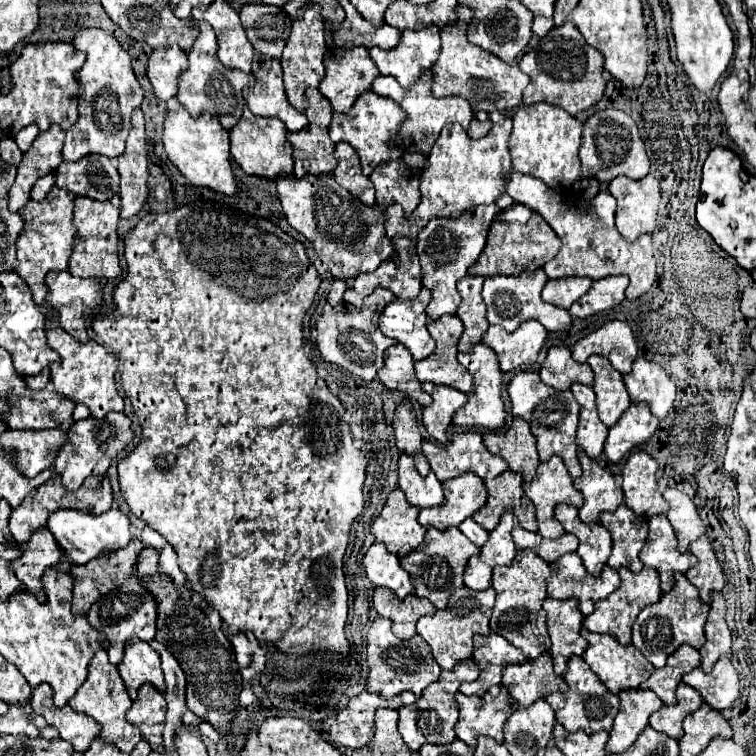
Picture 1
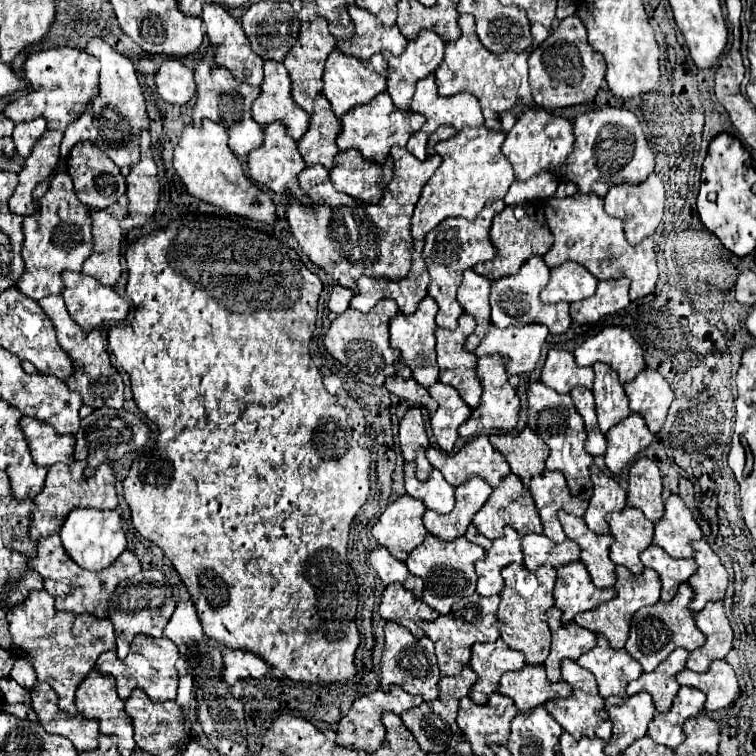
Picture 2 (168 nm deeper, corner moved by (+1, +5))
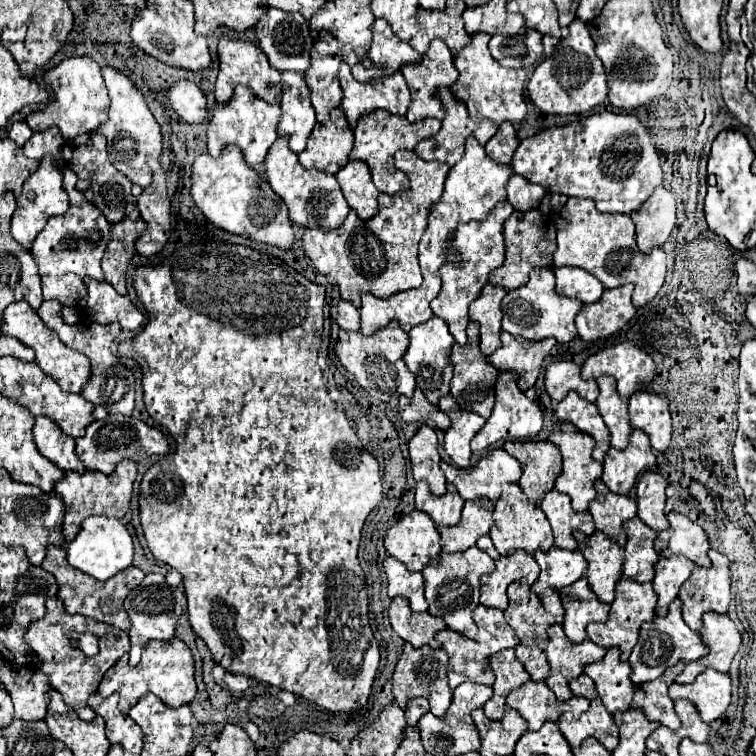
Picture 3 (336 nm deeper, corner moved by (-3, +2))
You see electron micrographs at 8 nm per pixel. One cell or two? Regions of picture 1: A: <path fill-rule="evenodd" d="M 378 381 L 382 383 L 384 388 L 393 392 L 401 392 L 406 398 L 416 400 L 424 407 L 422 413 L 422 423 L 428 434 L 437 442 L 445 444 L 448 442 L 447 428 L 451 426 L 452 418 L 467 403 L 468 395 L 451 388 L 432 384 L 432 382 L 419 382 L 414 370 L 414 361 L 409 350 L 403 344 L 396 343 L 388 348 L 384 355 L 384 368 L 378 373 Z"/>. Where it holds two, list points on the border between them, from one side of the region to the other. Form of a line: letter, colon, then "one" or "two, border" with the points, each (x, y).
A: two, border (422, 383), (421, 386), (430, 395), (432, 400), (430, 404), (424, 407)

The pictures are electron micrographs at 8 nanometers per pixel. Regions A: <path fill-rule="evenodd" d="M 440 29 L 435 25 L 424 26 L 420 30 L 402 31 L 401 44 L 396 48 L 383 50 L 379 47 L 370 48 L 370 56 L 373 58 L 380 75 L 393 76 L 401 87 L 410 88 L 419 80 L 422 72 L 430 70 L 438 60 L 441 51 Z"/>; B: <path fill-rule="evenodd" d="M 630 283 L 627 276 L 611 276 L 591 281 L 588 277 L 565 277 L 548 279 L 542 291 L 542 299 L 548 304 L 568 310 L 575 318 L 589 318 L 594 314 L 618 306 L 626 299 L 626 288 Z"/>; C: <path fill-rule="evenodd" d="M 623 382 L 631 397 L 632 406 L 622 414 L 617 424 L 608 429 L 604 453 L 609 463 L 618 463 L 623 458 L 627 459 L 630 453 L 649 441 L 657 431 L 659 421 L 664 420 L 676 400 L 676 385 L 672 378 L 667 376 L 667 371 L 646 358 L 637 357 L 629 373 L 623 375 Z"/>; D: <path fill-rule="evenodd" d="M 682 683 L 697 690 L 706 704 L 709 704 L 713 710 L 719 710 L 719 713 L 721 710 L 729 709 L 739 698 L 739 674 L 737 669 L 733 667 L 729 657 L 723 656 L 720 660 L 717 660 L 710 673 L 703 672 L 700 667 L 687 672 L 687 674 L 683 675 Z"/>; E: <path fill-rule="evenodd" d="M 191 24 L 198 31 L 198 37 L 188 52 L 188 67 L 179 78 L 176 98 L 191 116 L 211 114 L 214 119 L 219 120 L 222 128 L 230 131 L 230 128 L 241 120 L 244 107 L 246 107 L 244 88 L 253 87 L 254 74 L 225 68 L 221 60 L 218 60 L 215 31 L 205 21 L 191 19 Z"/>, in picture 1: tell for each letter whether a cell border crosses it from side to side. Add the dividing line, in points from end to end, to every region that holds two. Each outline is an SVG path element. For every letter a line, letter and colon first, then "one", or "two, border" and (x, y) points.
A: one
B: two, border (592, 281), (587, 291), (568, 310)
C: two, border (632, 404), (643, 402), (659, 420)
D: one
E: one

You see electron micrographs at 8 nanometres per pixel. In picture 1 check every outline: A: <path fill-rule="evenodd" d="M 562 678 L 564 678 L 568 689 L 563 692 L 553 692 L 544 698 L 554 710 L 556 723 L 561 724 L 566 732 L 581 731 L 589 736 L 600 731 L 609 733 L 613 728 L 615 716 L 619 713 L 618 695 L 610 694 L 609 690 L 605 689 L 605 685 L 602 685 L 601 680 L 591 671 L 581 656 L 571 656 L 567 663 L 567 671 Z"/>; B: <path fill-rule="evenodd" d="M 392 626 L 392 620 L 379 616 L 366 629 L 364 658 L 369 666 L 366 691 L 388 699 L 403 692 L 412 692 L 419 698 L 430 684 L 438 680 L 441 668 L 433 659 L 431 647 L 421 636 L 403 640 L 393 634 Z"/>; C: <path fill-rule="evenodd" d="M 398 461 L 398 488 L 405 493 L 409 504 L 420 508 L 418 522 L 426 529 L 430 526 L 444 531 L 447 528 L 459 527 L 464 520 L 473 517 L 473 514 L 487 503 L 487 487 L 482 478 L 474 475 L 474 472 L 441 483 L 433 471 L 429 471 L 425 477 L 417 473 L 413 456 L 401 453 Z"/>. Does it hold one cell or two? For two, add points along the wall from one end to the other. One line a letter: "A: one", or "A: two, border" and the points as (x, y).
A: one
B: one
C: two, border (442, 483), (444, 504), (420, 509)

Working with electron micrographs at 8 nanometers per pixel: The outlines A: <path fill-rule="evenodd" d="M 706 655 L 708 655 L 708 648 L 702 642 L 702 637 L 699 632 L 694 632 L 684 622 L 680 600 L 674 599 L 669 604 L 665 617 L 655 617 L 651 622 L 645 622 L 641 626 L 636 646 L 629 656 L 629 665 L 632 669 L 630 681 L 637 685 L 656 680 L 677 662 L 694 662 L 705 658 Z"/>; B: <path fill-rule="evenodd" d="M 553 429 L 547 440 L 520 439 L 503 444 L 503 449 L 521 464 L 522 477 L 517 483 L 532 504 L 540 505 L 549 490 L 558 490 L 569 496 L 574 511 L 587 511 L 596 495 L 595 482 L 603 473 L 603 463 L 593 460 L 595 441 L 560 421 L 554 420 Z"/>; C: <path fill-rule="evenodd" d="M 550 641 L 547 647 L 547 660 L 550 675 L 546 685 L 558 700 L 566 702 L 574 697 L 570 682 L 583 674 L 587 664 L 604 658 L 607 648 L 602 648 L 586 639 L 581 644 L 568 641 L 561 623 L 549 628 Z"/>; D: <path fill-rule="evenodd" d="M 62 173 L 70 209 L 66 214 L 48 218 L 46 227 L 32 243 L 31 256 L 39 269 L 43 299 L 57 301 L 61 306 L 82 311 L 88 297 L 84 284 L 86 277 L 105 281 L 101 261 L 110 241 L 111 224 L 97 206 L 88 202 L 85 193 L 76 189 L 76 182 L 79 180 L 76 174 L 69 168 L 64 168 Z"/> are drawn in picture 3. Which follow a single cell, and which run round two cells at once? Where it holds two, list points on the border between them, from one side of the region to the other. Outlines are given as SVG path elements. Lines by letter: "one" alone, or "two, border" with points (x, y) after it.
A: one
B: two, border (547, 439), (556, 446), (562, 459), (562, 469), (554, 483), (555, 489)
C: one
D: one

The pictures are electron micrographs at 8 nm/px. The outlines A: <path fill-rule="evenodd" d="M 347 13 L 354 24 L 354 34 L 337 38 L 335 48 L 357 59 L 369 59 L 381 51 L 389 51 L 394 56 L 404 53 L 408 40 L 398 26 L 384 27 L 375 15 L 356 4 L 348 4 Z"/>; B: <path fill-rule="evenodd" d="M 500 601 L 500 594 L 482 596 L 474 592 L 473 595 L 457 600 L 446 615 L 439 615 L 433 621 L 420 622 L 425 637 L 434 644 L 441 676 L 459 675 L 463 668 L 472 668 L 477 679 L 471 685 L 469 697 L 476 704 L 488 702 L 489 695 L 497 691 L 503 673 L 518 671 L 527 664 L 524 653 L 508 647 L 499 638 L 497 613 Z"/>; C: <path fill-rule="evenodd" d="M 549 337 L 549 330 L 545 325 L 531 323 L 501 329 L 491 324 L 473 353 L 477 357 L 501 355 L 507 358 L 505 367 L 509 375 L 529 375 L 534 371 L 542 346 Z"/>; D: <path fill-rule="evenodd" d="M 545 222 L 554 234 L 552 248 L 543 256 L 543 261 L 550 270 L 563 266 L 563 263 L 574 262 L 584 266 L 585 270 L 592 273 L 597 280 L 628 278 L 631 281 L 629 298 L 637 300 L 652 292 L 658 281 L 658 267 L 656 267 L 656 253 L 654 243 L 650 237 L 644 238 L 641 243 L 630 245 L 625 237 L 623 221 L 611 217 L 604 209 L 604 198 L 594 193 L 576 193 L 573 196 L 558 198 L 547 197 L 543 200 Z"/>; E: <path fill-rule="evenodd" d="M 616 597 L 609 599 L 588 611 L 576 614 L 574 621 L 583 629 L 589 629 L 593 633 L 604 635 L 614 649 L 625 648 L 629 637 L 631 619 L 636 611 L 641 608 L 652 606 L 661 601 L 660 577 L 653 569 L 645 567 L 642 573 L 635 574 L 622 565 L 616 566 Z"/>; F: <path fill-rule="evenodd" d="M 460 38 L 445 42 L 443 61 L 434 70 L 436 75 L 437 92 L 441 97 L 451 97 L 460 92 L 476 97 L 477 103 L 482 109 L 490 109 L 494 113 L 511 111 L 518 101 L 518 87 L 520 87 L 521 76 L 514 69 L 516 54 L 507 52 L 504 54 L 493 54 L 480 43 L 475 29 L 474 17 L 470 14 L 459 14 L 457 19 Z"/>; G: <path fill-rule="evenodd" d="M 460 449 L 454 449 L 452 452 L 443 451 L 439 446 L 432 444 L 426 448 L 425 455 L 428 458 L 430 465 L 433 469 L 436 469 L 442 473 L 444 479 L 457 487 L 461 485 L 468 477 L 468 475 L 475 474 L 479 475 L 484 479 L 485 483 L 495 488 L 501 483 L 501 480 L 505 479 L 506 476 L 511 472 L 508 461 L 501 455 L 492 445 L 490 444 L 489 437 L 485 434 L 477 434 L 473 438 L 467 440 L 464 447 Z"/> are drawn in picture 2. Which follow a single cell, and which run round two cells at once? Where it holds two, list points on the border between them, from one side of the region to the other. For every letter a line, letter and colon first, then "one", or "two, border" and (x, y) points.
A: one
B: two, border (498, 638), (492, 641), (477, 641), (470, 648), (469, 665)
C: one
D: one
E: one
F: one
G: one

